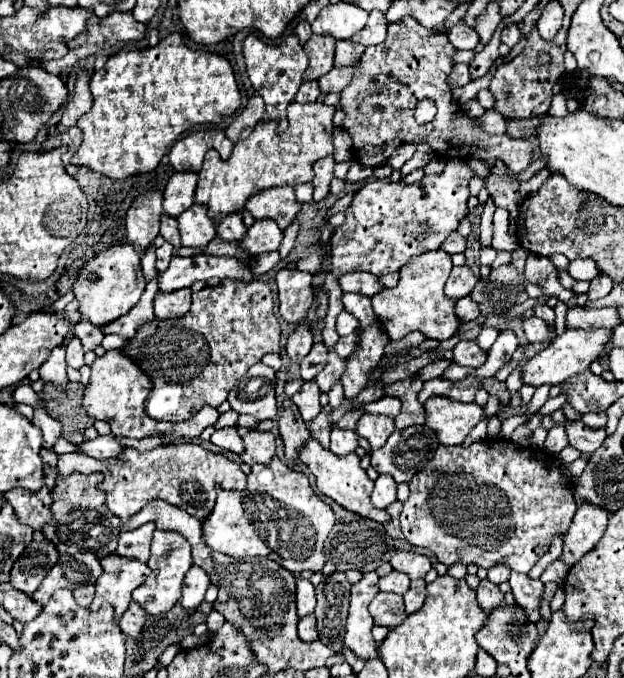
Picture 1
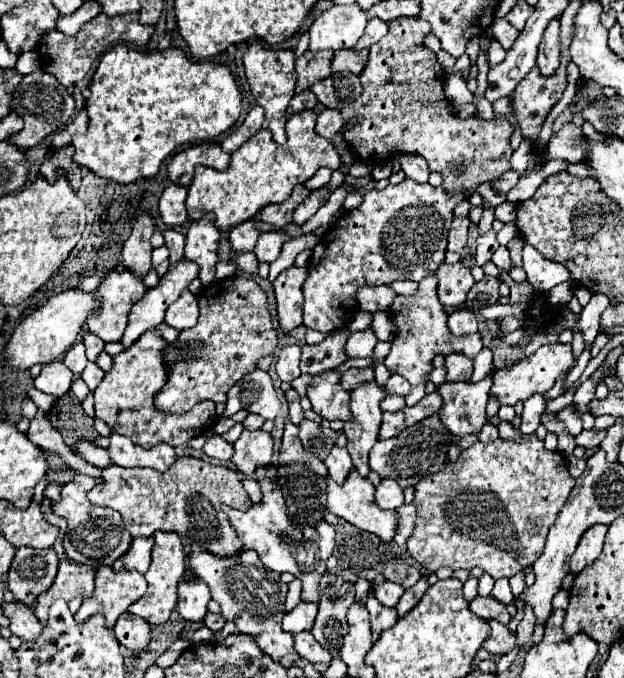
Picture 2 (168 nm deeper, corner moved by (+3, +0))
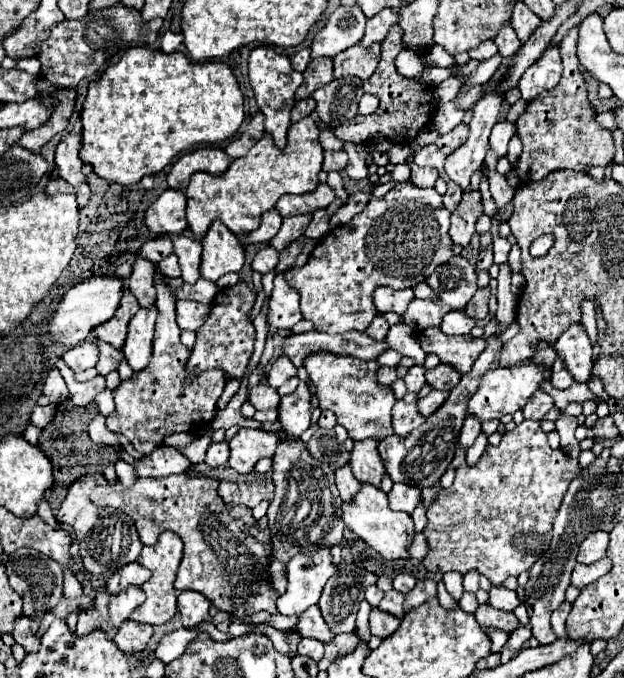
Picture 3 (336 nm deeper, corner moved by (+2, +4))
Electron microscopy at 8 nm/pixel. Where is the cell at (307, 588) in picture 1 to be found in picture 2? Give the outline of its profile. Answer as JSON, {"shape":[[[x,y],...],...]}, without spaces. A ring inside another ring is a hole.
{"shape":[[[299,600],[299,604],[291,612],[287,612],[283,616],[283,624],[281,626],[283,626],[283,630],[287,630],[291,634],[297,634],[301,630],[311,630],[315,614],[317,614],[317,604]]]}

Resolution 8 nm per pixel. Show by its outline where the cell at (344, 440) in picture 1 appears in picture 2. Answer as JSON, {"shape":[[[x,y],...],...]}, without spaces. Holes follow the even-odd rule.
{"shape":[[[337,444],[331,448],[329,456],[323,460],[327,470],[329,470],[329,476],[335,480],[335,482],[343,482],[345,480],[345,474],[349,474],[349,470],[353,468],[351,464],[351,456],[347,452],[347,448],[339,448]]]}

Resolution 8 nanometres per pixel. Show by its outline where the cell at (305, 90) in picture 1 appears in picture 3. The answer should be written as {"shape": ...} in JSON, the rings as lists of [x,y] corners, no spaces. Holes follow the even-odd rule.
{"shape":[[[306,98],[302,102],[296,102],[294,104],[294,110],[292,110],[292,122],[298,122],[304,116],[310,116],[314,110],[316,110],[316,102],[312,98]]]}

